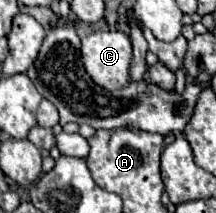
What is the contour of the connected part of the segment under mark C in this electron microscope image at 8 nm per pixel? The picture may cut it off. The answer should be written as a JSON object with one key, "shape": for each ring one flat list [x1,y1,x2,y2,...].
{"shape":[[92,32,82,38,82,62,90,78,106,88,120,90,130,82,132,44,124,32]]}

